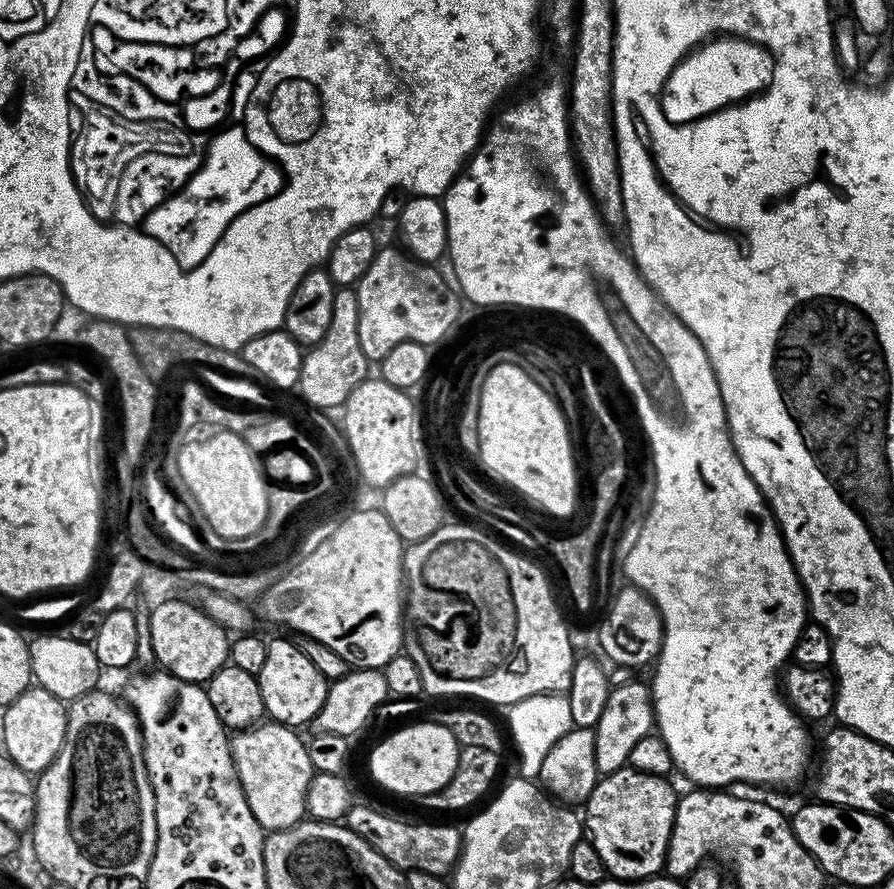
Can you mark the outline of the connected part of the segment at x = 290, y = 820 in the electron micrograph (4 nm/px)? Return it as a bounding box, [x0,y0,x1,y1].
[232,722,314,832]

